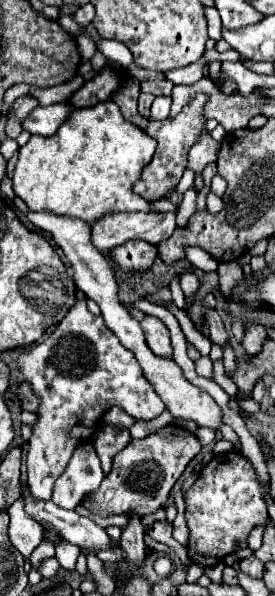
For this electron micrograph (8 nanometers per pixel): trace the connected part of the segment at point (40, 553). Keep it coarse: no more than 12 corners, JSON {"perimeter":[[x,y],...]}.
{"perimeter":[[50,541],[42,543],[30,555],[34,567],[42,559],[54,557],[54,545]]}

